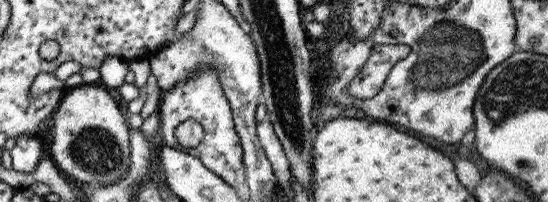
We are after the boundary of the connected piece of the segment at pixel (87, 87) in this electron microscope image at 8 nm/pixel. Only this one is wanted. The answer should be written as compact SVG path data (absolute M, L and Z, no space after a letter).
M93 83L73 87L60 99L52 119L50 156L64 174L84 183L98 182L101 186L125 178L130 165L130 129L109 90Z

